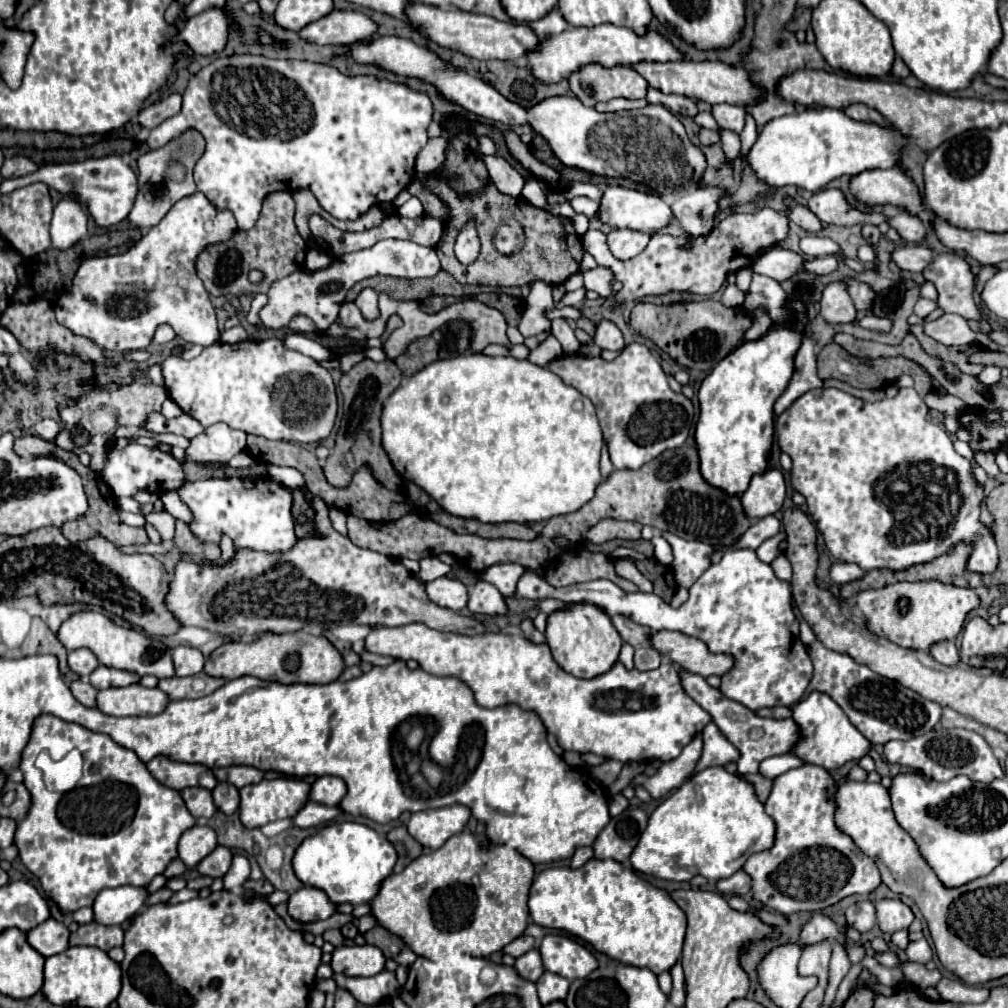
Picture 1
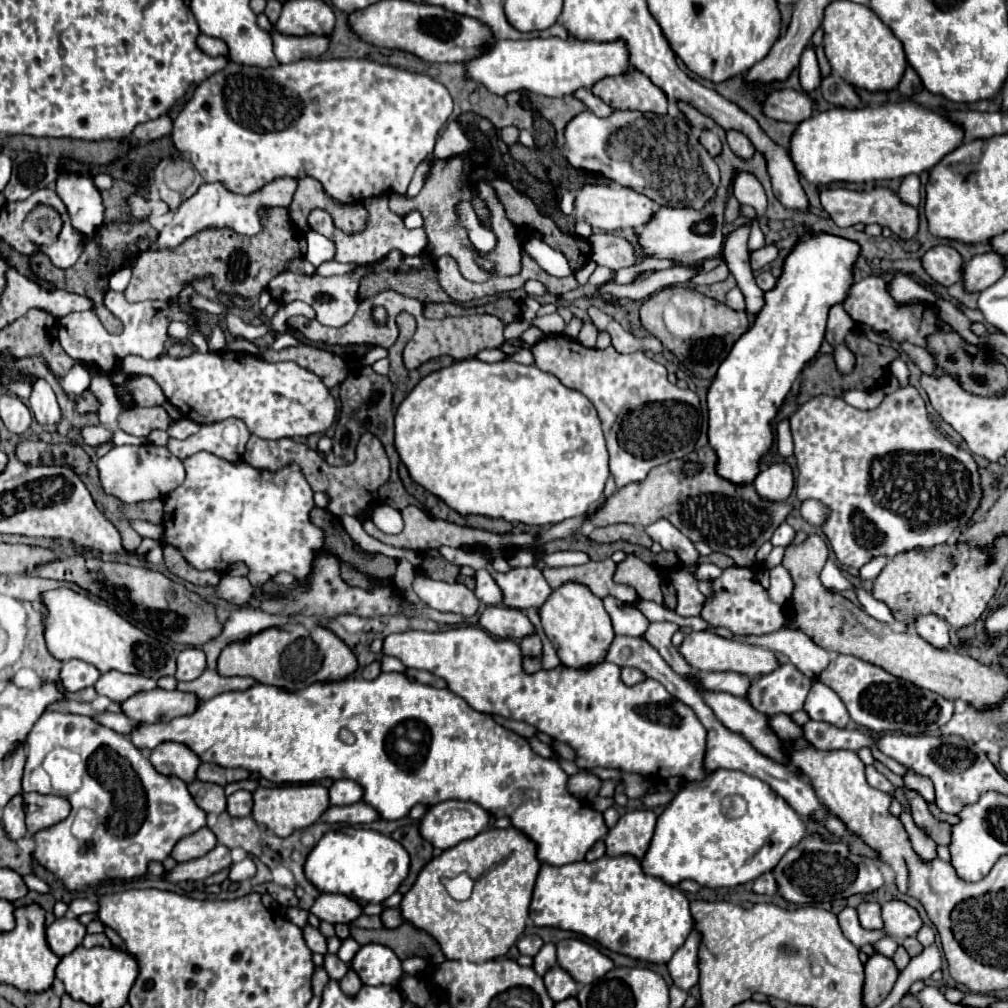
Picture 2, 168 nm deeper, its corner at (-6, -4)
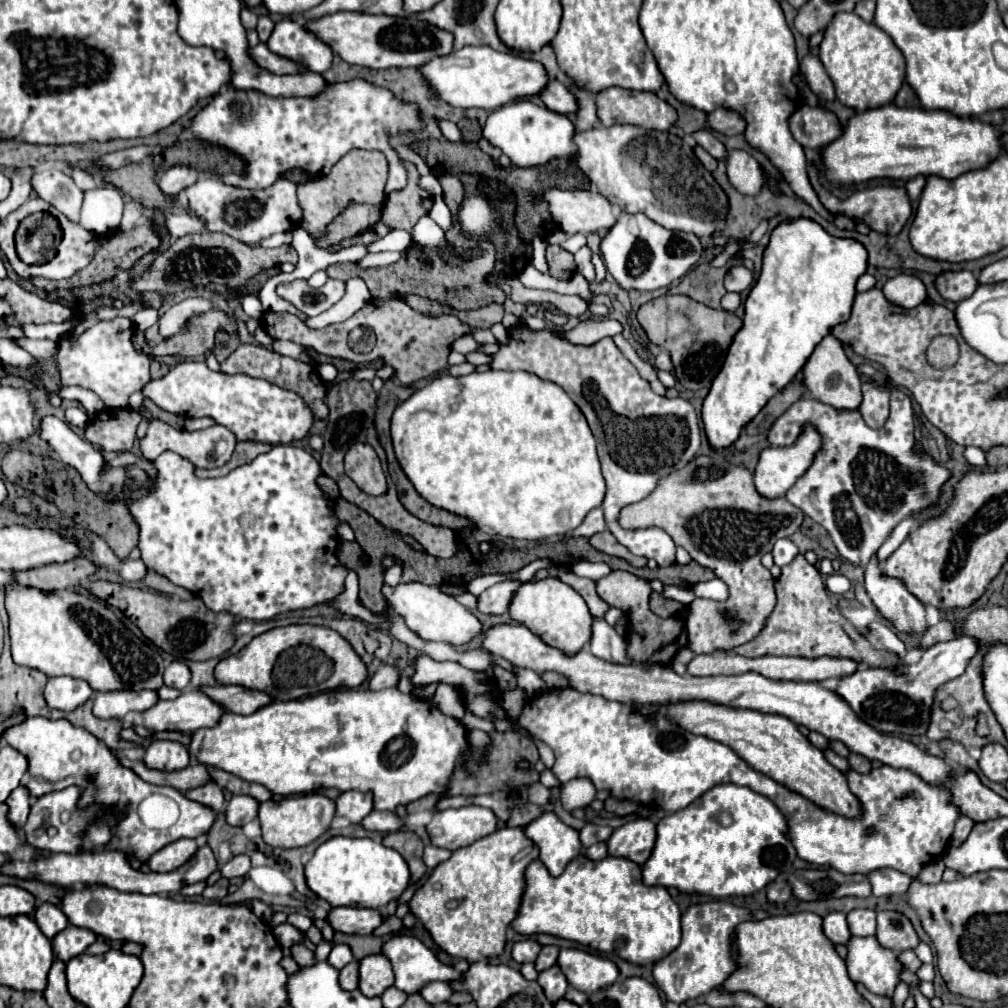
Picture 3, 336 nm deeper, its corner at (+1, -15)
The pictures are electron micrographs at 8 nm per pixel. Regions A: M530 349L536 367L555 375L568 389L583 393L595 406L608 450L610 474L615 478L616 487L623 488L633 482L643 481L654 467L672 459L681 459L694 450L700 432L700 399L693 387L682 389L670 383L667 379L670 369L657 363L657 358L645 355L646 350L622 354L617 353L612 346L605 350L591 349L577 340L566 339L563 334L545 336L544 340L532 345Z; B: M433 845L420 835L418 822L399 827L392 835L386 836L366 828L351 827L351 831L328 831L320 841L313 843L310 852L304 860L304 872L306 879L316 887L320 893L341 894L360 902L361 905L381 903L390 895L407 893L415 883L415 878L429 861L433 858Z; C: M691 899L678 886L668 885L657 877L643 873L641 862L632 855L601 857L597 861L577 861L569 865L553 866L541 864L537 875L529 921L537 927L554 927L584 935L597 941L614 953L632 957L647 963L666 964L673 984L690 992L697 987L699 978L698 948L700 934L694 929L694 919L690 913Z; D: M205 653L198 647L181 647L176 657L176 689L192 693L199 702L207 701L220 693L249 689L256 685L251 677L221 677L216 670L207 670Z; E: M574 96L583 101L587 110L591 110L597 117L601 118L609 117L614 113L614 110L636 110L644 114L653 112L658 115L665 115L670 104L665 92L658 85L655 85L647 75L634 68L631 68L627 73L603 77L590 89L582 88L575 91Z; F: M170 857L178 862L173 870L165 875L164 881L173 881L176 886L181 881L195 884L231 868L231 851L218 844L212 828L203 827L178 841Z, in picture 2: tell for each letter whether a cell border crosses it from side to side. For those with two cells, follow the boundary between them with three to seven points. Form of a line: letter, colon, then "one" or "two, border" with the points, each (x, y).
A: one
B: two, border (390, 837), (394, 838), (406, 850), (409, 858), (408, 872), (400, 883), (398, 891)
C: two, border (693, 927), (682, 945), (666, 964)
D: two, border (206, 670), (192, 680), (177, 682)
E: two, border (590, 89), (596, 96), (614, 109)
F: two, border (218, 844), (202, 856), (178, 863)

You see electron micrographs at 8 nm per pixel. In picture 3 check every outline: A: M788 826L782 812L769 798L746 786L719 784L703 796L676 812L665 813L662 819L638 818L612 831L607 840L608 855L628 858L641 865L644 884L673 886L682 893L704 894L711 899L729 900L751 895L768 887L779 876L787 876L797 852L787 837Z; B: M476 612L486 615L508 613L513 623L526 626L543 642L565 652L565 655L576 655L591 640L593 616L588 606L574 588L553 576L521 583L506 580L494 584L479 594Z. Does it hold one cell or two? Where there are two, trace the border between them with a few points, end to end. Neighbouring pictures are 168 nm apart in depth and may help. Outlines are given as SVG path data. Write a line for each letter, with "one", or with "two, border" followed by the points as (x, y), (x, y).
A: two, border (656, 820), (655, 842), (651, 854), (641, 865)
B: two, border (520, 583), (509, 599), (507, 605), (508, 612)

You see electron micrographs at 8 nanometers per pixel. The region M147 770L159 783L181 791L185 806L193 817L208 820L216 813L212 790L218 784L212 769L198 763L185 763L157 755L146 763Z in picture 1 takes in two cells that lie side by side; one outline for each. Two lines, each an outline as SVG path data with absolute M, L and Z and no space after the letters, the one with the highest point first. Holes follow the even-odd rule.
M157 755L146 766L159 783L177 791L195 786L213 790L218 784L212 769L198 763L185 763L168 759L165 755Z
M198 786L187 787L182 789L181 795L185 801L185 806L195 818L205 817L209 820L218 810L210 789Z

